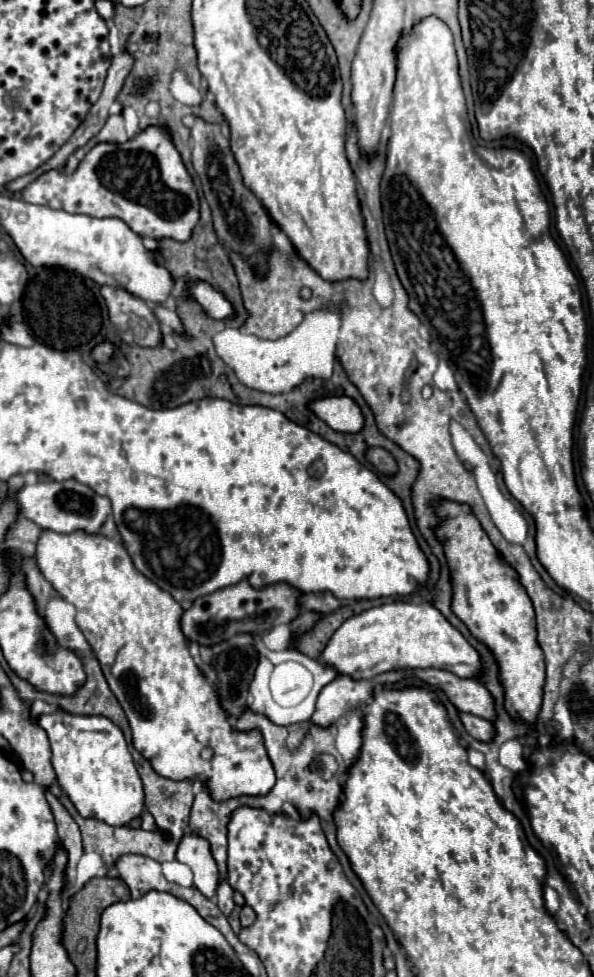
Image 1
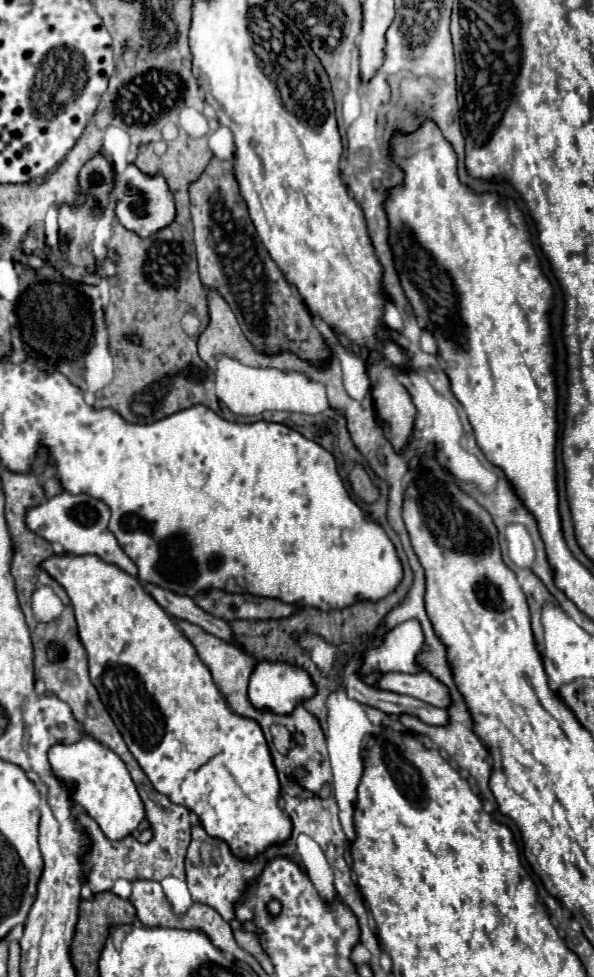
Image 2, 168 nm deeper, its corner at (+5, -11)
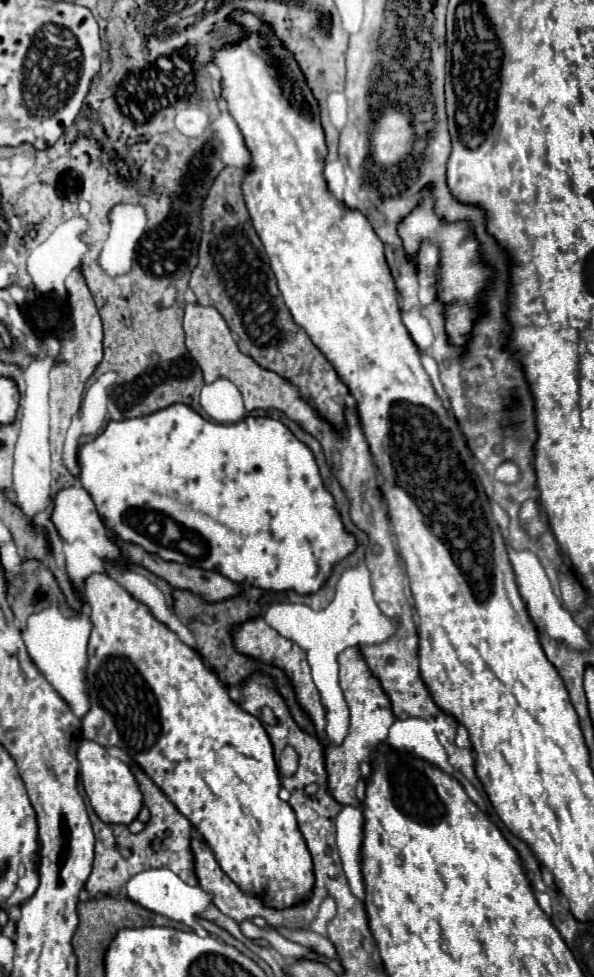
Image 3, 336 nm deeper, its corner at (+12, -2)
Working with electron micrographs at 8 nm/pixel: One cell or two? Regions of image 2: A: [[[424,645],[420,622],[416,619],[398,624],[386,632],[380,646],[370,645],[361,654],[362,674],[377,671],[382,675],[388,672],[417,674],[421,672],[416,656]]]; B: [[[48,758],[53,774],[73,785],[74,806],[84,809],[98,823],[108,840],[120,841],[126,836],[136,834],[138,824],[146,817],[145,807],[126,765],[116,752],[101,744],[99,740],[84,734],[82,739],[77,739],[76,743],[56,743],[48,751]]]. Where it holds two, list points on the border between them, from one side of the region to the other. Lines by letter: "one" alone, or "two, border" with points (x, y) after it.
A: one
B: one

